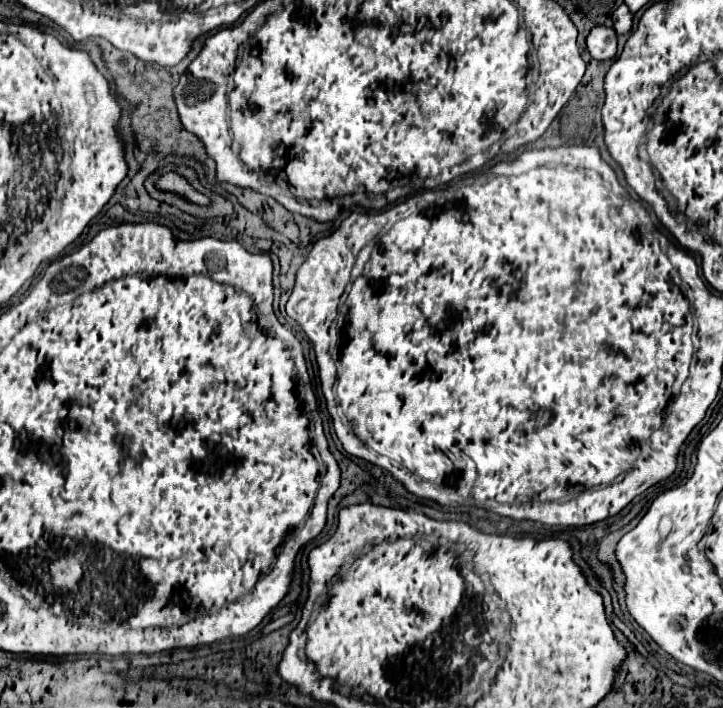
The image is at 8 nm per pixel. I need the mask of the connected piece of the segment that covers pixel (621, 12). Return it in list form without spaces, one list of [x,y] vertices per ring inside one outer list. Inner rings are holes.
[[[622,4],[622,6],[618,6],[614,10],[612,22],[614,22],[612,28],[616,30],[616,34],[624,34],[624,32],[628,32],[632,28],[632,12],[626,8],[626,4]]]

